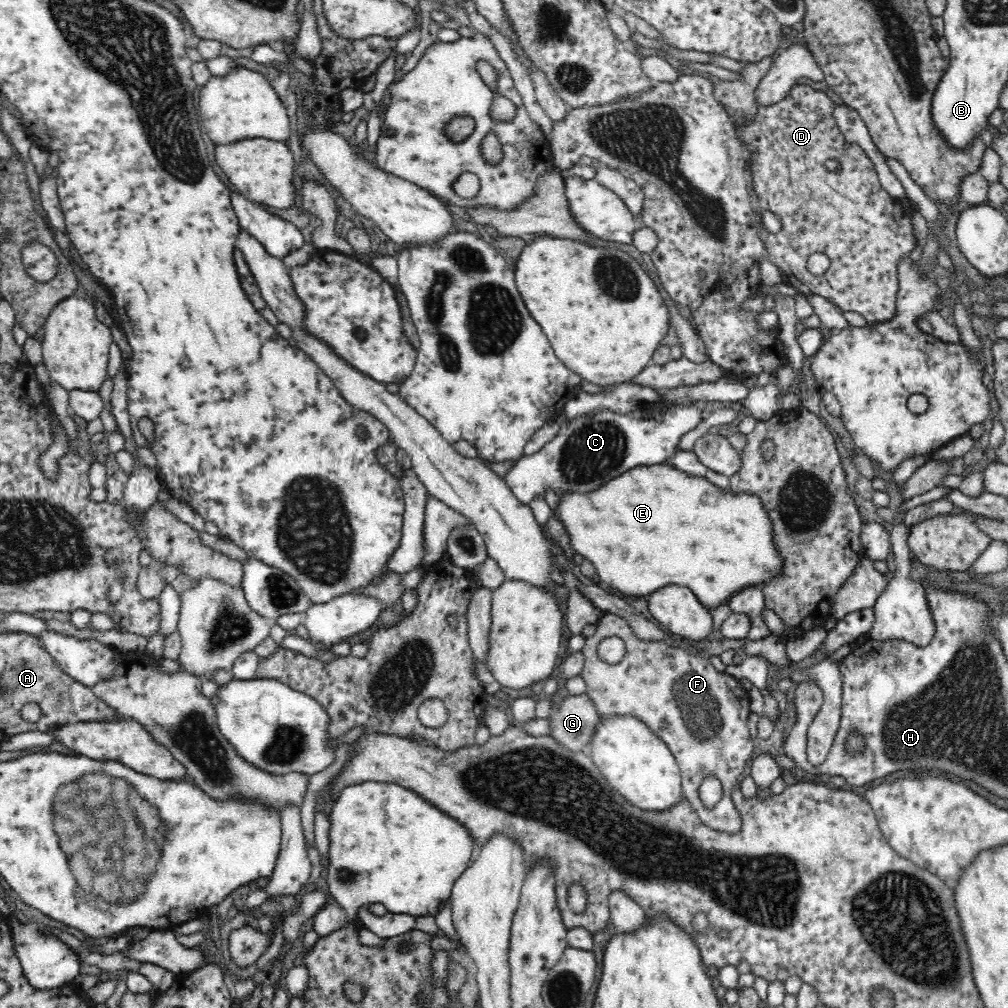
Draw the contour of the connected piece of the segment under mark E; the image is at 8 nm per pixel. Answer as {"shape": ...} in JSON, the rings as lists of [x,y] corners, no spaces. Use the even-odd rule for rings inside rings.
{"shape":[[[668,462],[654,464],[650,466],[637,466],[633,469],[627,470],[624,474],[606,482],[602,488],[588,492],[588,494],[576,493],[570,491],[569,493],[559,493],[561,495],[560,506],[556,515],[560,517],[560,521],[564,523],[568,534],[570,535],[571,546],[582,554],[585,559],[592,562],[595,566],[595,571],[600,580],[614,588],[617,588],[624,595],[631,598],[640,598],[647,596],[654,590],[664,588],[664,586],[678,585],[690,589],[696,598],[708,609],[714,610],[722,604],[727,604],[728,599],[732,598],[745,588],[754,586],[762,588],[766,583],[779,579],[783,569],[783,556],[774,544],[774,536],[772,536],[772,521],[766,514],[766,509],[762,499],[753,492],[747,490],[738,490],[732,492],[730,488],[722,488],[714,485],[705,476],[690,476],[677,468],[674,468]]]}

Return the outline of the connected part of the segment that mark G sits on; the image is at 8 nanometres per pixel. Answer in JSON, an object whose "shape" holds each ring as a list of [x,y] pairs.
{"shape":[[[586,692],[566,696],[561,705],[551,710],[551,736],[570,750],[586,751],[600,722],[593,700]]]}

